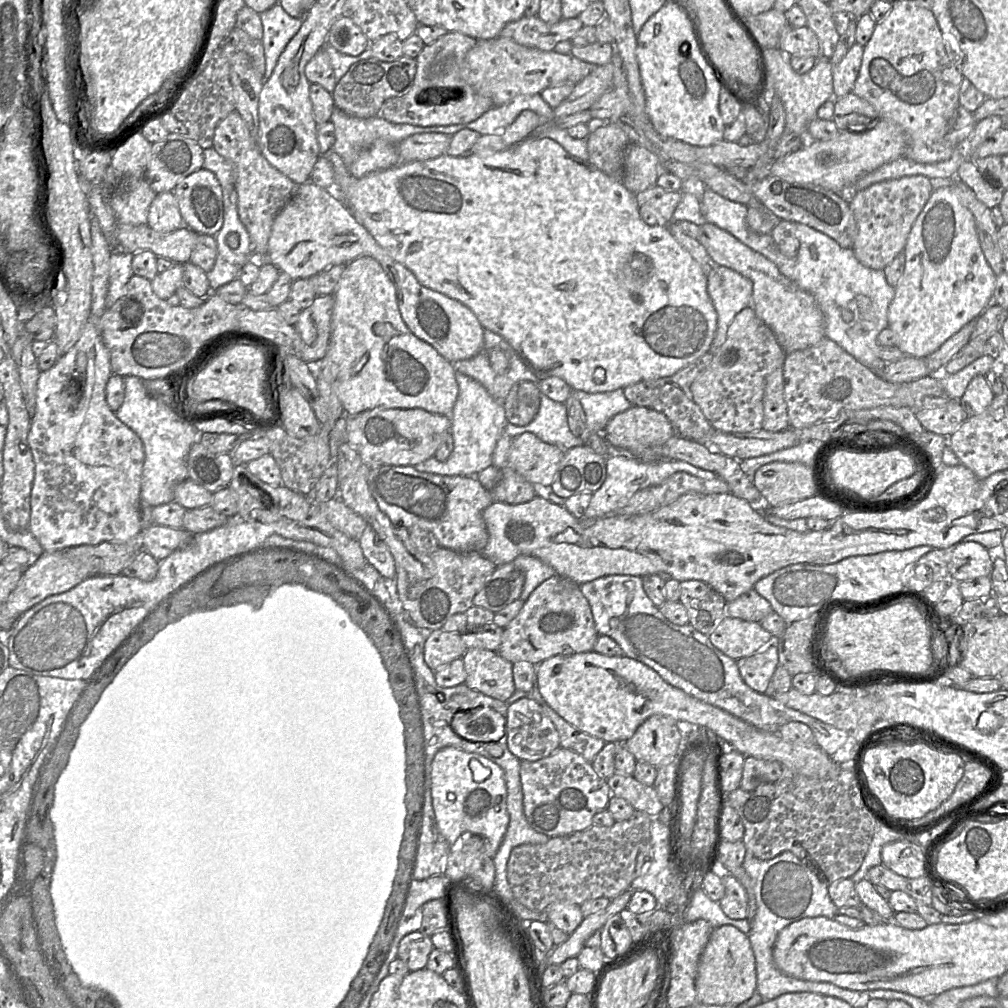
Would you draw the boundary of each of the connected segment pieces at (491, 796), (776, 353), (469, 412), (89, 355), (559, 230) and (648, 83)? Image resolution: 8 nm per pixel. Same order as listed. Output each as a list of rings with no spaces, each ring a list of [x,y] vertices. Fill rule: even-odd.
[[[453,747],[440,749],[432,761],[432,803],[438,828],[447,842],[452,845],[463,833],[479,836],[484,843],[484,854],[494,858],[509,825],[507,811],[507,787],[503,769],[488,758]]]
[[[752,306],[746,307],[741,311],[739,311],[733,318],[727,330],[727,338],[723,343],[723,345],[719,348],[719,350],[713,355],[710,365],[703,372],[701,372],[696,377],[696,379],[692,382],[690,389],[691,389],[693,399],[700,407],[706,419],[716,430],[726,432],[726,433],[747,433],[747,432],[763,429],[762,428],[763,418],[764,418],[763,397],[764,397],[766,381],[768,376],[774,370],[780,367],[783,368],[785,358],[786,358],[786,353],[778,343],[772,330],[761,319],[758,318]]]
[[[455,373],[459,388],[456,403],[450,413],[451,435],[454,449],[449,458],[440,462],[431,457],[414,468],[444,476],[476,476],[492,466],[492,454],[507,424],[503,404],[496,401],[477,381],[460,373]]]
[[[90,208],[90,224],[91,224],[91,250],[93,258],[93,278],[92,278],[92,300],[91,313],[86,322],[81,336],[75,345],[60,356],[55,364],[46,371],[41,371],[37,383],[36,393],[36,409],[35,414],[31,418],[30,430],[28,433],[28,443],[32,451],[34,461],[34,479],[32,484],[30,496],[30,520],[28,530],[38,540],[42,548],[46,552],[54,552],[62,550],[71,546],[80,545],[97,545],[103,541],[110,542],[131,542],[136,541],[141,536],[141,521],[140,521],[140,507],[141,507],[141,476],[145,459],[144,447],[141,439],[128,426],[121,422],[113,411],[109,408],[106,402],[106,384],[112,374],[110,365],[110,354],[105,346],[101,334],[99,332],[99,320],[106,310],[105,298],[108,290],[109,279],[109,260],[112,254],[111,243],[104,236],[97,218],[91,214]],[[81,391],[81,396],[78,401],[75,401],[75,396]]]
[[[529,137],[512,147],[490,155],[465,154],[462,156],[453,157],[444,154],[442,156],[427,161],[399,163],[394,167],[367,174],[359,179],[353,177],[348,172],[340,156],[331,149],[324,153],[323,156],[332,165],[335,179],[335,191],[339,191],[341,193],[344,204],[352,213],[354,219],[367,230],[367,232],[373,237],[377,244],[381,248],[383,248],[393,260],[399,262],[407,269],[409,269],[415,275],[418,282],[422,286],[442,293],[467,306],[478,318],[482,327],[504,338],[518,353],[518,355],[521,357],[527,367],[540,380],[551,376],[557,376],[566,381],[574,391],[581,390],[587,393],[608,392],[616,390],[618,388],[623,389],[626,386],[635,384],[643,380],[652,380],[672,376],[677,371],[684,368],[685,366],[709,351],[717,329],[717,312],[708,294],[707,277],[701,266],[692,258],[689,252],[685,250],[675,240],[670,230],[668,229],[668,224],[658,223],[657,225],[650,226],[641,219],[636,195],[627,190],[622,182],[609,177],[588,161],[581,160],[577,157],[572,156],[556,141],[545,137]]]
[[[665,3],[646,21],[637,35],[636,55],[646,113],[659,135],[694,147],[723,140],[725,124],[719,112],[723,86],[701,57],[690,23],[676,5]]]

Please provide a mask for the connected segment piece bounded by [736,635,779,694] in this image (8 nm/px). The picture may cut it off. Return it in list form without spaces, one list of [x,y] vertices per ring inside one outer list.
[[[773,638],[760,651],[736,660],[743,681],[754,691],[764,694],[778,666],[778,639]]]

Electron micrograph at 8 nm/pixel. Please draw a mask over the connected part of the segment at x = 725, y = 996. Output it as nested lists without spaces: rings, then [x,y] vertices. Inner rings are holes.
[[[732,925],[713,930],[699,960],[695,988],[697,1002],[720,1006],[738,1006],[757,991],[756,962],[748,934]]]

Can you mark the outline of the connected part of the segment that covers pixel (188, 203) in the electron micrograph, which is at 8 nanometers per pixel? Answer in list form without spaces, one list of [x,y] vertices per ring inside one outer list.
[[[202,167],[173,189],[184,225],[198,234],[215,236],[224,223],[222,188],[216,175]]]

